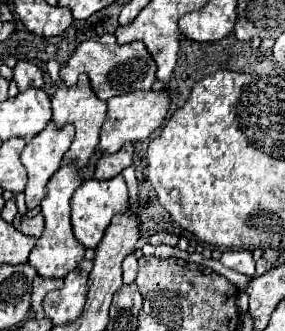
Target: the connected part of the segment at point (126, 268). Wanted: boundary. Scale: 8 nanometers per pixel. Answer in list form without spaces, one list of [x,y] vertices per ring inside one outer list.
[[[131,252],[123,260],[123,282],[133,282],[135,274],[137,274],[137,258],[135,258],[135,252]]]

